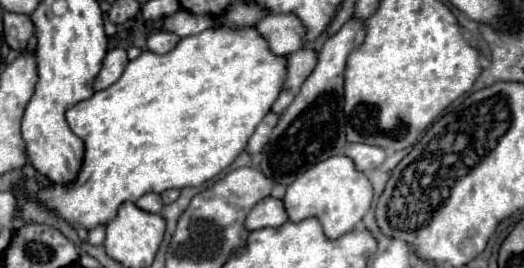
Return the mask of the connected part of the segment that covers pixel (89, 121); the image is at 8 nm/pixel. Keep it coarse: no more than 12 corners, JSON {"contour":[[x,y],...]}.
{"contour":[[222,19],[66,111],[86,153],[40,199],[76,229],[200,187],[286,57]]}

